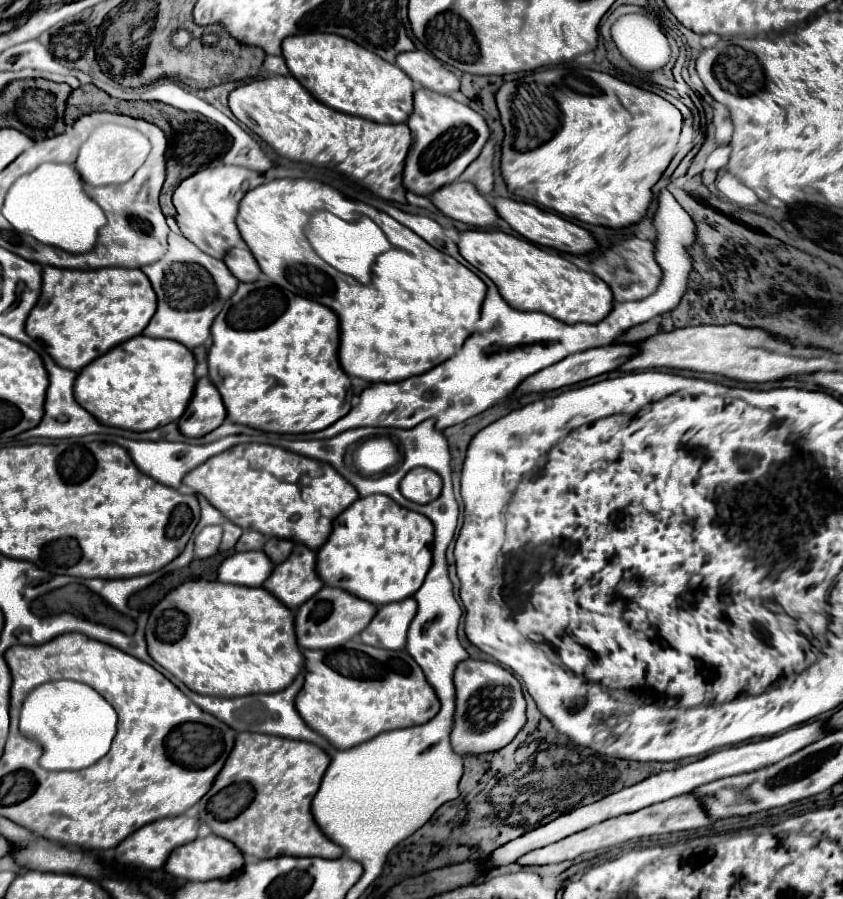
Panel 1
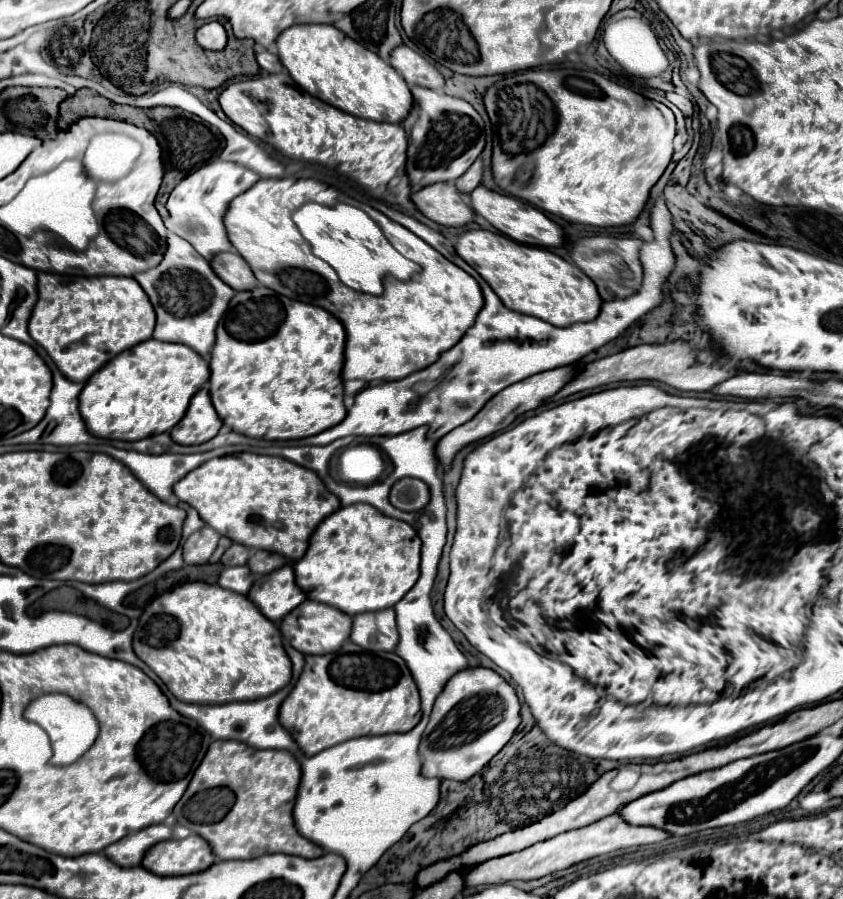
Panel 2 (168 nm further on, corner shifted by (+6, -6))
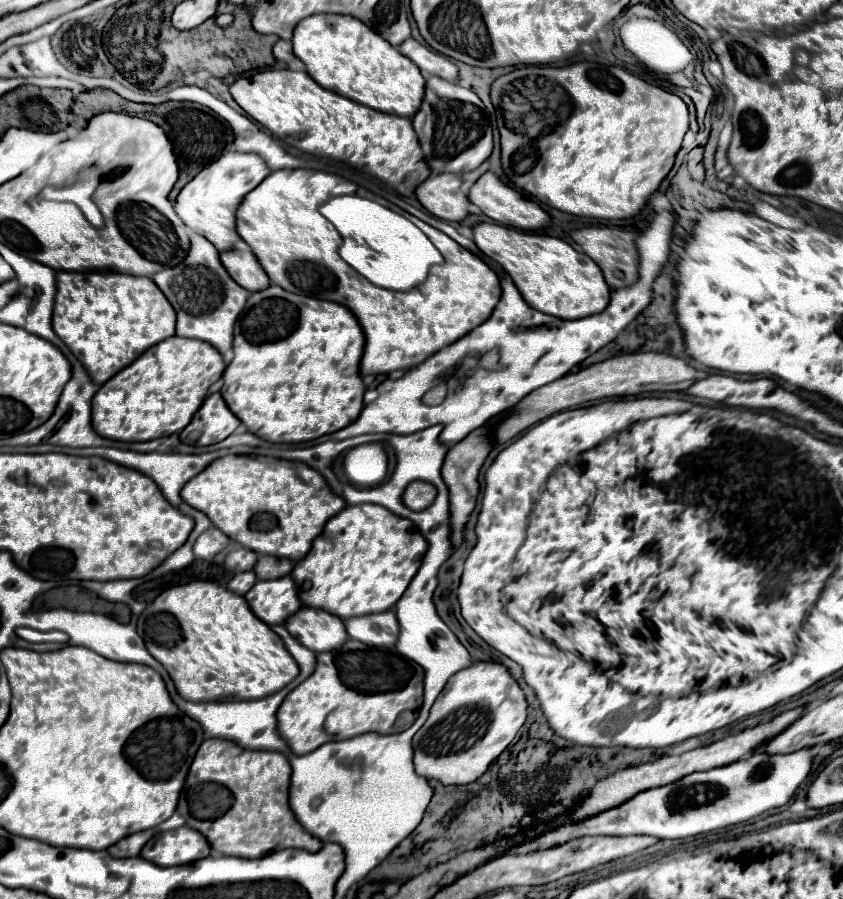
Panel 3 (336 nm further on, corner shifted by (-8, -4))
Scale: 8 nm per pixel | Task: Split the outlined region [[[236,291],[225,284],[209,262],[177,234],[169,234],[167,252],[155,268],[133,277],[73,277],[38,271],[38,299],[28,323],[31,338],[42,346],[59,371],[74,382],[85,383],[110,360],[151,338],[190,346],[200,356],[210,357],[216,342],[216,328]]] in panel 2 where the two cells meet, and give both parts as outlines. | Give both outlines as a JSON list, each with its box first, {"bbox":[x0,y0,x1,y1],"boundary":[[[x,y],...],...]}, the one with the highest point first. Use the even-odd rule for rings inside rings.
[{"bbox":[132,234,236,358],"boundary":[[[169,234],[162,262],[132,278],[141,285],[155,309],[156,326],[152,338],[190,346],[200,356],[209,358],[216,342],[219,320],[236,291],[213,272],[209,262],[193,245],[177,234]]]},{"bbox":[28,271,155,382],"boundary":[[[38,271],[38,299],[28,332],[48,352],[59,371],[74,382],[89,381],[124,350],[150,340],[155,326],[154,306],[132,277],[73,277]]]}]

